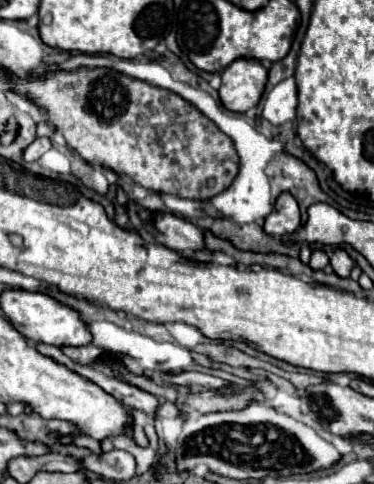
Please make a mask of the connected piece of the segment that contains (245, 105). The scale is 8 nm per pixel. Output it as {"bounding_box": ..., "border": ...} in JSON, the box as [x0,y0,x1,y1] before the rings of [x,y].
{"bounding_box":[220,59,268,113],"border":[[[236,59],[222,71],[222,87],[220,87],[220,101],[228,111],[234,113],[246,113],[250,107],[256,107],[264,87],[268,81],[268,71],[258,59]]]}

